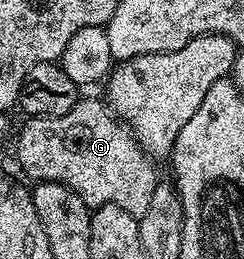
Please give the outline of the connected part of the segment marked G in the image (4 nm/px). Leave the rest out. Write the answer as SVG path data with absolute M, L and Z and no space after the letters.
M82 96L67 111L67 115L54 117L29 117L17 137L17 161L21 169L30 177L30 182L50 181L71 187L79 199L83 199L90 207L99 205L118 205L127 211L127 215L141 218L150 206L151 195L154 194L159 176L154 158L146 153L145 148L133 136L132 129L123 121L113 116L104 100L96 101L93 97Z

